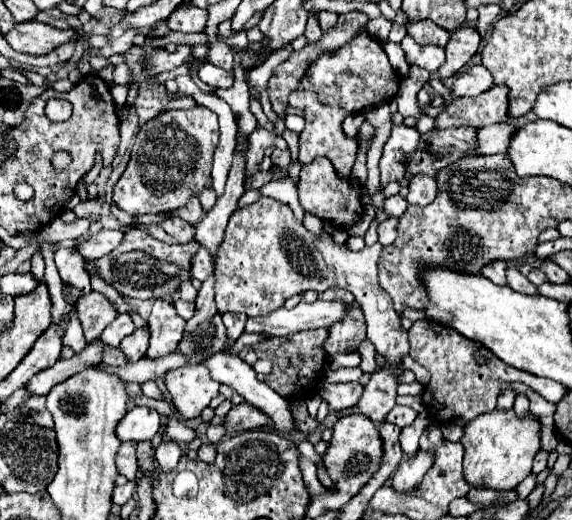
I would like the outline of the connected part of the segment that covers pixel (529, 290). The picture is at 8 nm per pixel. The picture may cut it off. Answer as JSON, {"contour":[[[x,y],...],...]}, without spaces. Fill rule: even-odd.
{"contour":[[[507,265],[507,285],[513,287],[513,291],[525,293],[525,295],[535,295],[537,289],[533,283],[529,283],[527,277],[523,277],[515,265]]]}

